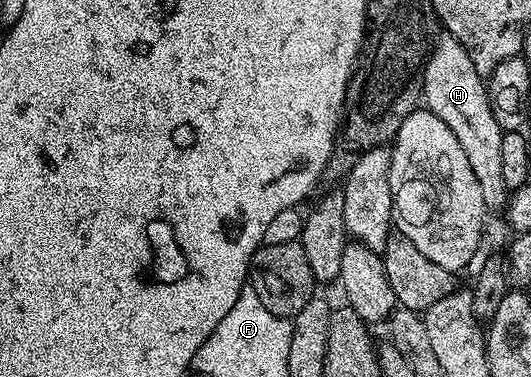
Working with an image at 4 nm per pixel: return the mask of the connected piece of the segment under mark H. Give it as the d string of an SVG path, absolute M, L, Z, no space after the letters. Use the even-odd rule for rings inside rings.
M448 36L436 39L425 62L425 78L421 82L424 105L451 132L455 132L455 140L467 155L467 162L479 180L479 189L483 192L483 204L486 211L504 211L509 203L511 193L509 186L503 184L502 151L500 147L502 128L499 120L495 120L495 112L491 112L489 88L486 79L475 72L475 64L471 64L471 56L467 56L467 48L459 44L459 40Z

